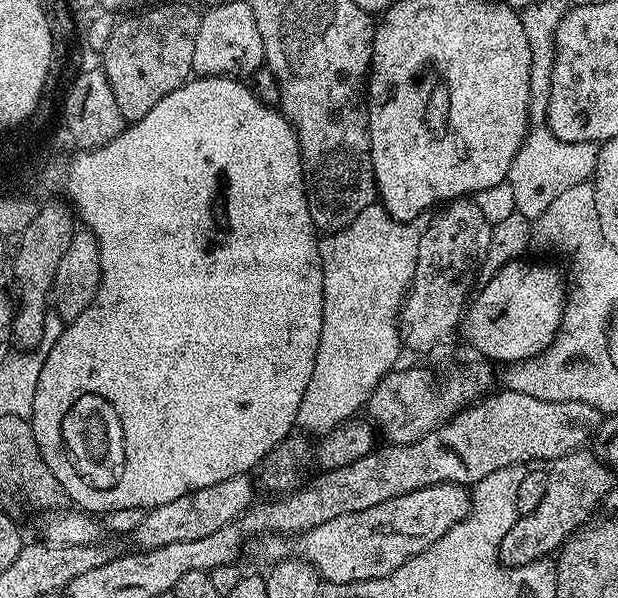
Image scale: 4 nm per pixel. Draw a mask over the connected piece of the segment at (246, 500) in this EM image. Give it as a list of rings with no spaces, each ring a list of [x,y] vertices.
[[[250,475],[225,478],[225,482],[193,490],[181,498],[173,498],[173,502],[146,509],[141,518],[141,526],[137,526],[133,533],[133,541],[138,547],[136,549],[152,552],[173,546],[173,542],[193,542],[197,538],[209,538],[209,534],[217,534],[217,530],[229,526],[252,507],[256,497],[251,489],[251,479]]]

